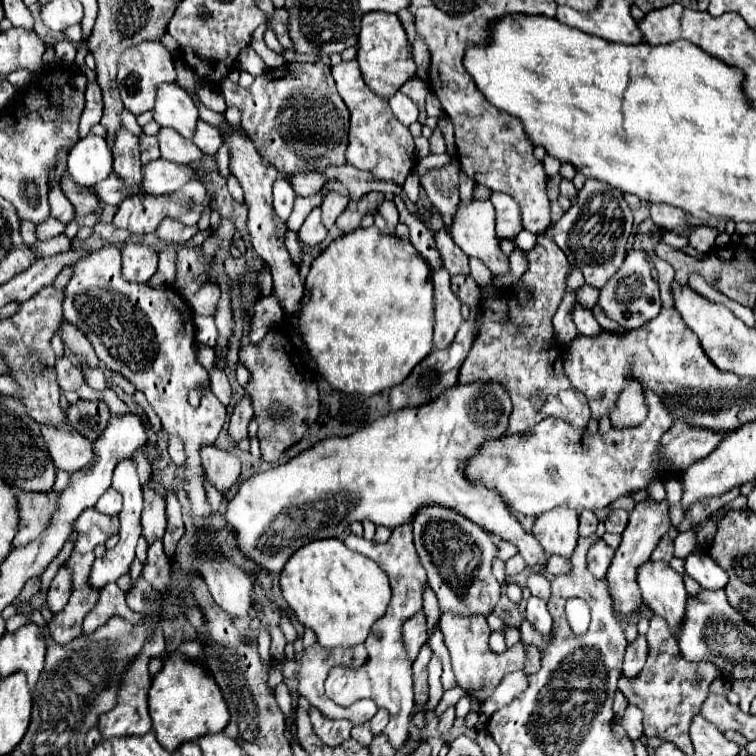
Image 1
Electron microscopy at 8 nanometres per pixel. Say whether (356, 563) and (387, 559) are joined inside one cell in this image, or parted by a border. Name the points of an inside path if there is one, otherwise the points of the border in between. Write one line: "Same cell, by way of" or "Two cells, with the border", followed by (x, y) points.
Two cells, with the border (343, 540), (349, 550), (374, 560), (389, 577), (392, 596), (385, 615), (382, 615)

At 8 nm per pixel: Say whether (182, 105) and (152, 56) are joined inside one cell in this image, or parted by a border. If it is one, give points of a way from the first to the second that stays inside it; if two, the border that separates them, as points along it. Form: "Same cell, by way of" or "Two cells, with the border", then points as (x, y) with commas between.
Two cells, with the border (153, 111), (153, 108), (155, 107), (156, 93), (158, 87), (160, 87), (160, 85), (163, 85), (164, 83), (176, 82)

